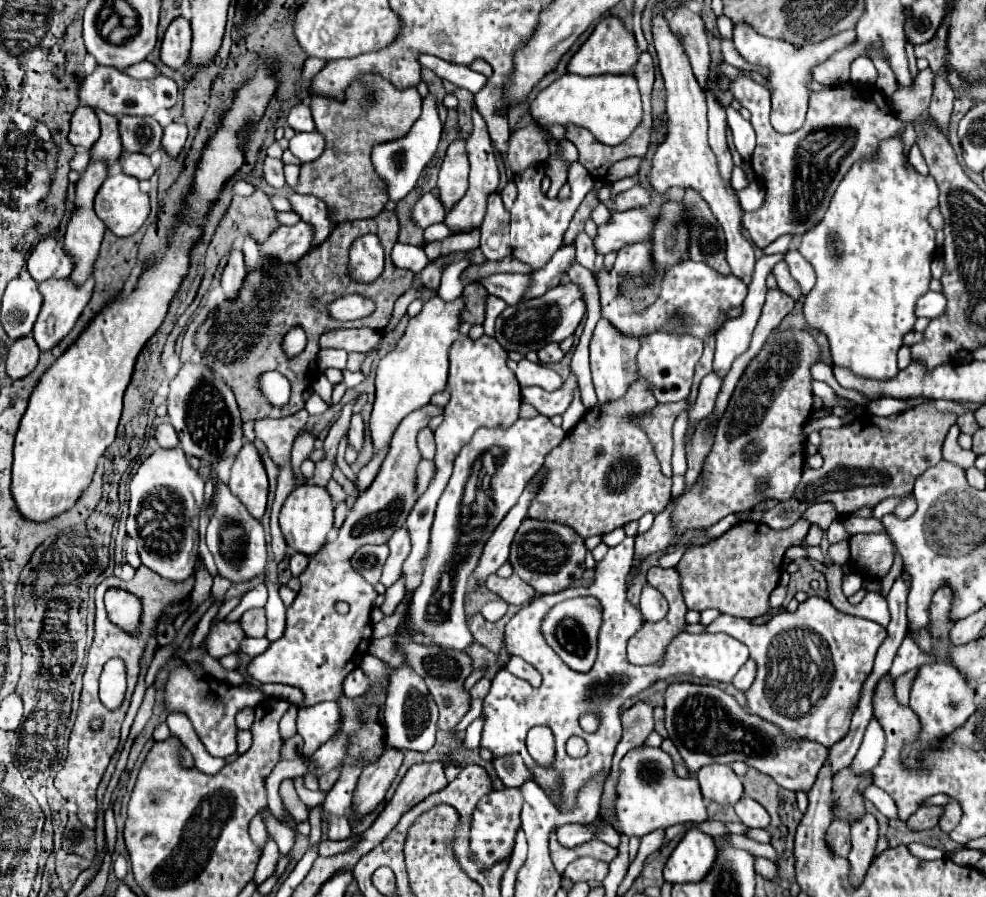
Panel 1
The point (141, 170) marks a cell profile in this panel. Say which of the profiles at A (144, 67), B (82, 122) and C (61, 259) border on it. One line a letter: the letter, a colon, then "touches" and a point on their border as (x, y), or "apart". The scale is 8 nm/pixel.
A: apart
B: apart
C: apart

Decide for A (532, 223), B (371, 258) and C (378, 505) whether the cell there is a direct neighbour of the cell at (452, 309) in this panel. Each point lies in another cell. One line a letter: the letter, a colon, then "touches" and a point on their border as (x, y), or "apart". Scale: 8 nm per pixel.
A: apart
B: apart
C: touches (403, 418)

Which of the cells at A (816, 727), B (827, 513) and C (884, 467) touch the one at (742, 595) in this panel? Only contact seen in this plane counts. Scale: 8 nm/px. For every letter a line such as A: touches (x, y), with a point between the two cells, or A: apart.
A: touches (735, 616)
B: touches (805, 520)
C: touches (778, 529)

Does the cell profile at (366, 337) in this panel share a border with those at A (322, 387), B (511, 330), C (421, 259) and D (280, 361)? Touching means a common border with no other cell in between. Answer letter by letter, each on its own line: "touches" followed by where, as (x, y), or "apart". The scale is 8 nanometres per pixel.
A: apart
B: apart
C: apart
D: touches (347, 328)

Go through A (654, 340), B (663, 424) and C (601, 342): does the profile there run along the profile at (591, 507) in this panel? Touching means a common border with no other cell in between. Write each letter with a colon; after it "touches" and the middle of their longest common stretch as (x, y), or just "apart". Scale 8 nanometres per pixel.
A: touches (648, 388)
B: touches (650, 440)
C: touches (620, 397)

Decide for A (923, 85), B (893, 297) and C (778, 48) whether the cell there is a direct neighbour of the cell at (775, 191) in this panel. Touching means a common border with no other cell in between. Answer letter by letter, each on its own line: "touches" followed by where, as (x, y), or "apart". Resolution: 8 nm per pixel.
A: touches (895, 112)
B: touches (844, 177)
C: touches (771, 108)

